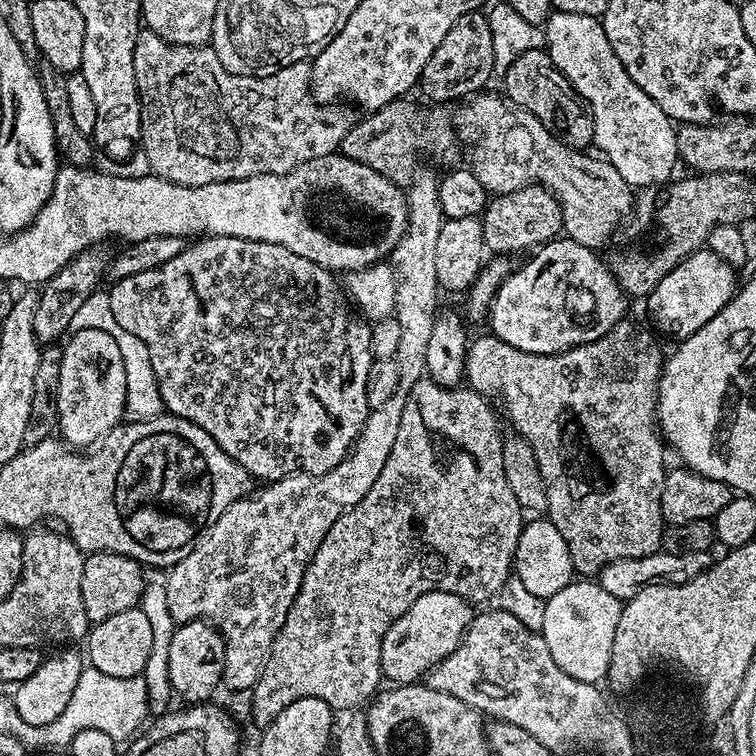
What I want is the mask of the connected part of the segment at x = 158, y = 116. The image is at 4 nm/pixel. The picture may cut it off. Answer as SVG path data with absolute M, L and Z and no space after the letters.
M144 30L134 46L134 78L140 95L138 144L150 158L151 175L182 186L230 182L258 174L281 176L299 164L333 155L354 123L351 107L340 102L320 104L312 96L308 60L279 68L269 76L239 76L222 66L211 46L167 44L158 34Z

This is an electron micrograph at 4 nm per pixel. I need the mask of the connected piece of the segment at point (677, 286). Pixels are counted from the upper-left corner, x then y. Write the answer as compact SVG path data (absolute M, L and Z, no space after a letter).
M703 248L696 252L692 252L690 255L687 256L687 258L685 258L681 263L679 263L678 266L676 266L674 270L670 272L670 274L666 274L666 276L662 278L662 281L658 282L658 286L655 287L655 290L652 291L651 294L649 294L645 299L644 304L646 304L651 318L655 321L655 322L652 322L653 327L658 332L660 330L662 333L668 336L671 335L672 337L674 337L674 340L681 340L686 337L689 337L690 334L700 332L702 326L708 325L710 322L710 319L714 318L716 314L720 313L725 308L725 306L729 303L732 297L735 295L736 287L738 284L738 279L736 280L735 275L737 276L735 268L729 265L728 263L726 263L725 260L720 258L720 256L716 255L714 251L707 248Z

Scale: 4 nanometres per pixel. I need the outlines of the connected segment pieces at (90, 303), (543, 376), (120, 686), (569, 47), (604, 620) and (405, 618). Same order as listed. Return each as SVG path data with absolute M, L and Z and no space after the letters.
M97 290L92 293L86 302L82 302L80 309L74 314L72 332L82 330L106 330L114 342L118 342L118 351L122 353L122 366L126 366L126 406L124 407L124 420L127 423L146 422L150 418L161 415L165 411L162 394L158 390L158 378L154 378L154 366L150 366L150 350L146 350L146 342L142 338L134 338L122 326L118 326L114 313L110 310L108 292Z
M625 318L618 321L618 323L610 329L606 335L602 338L598 338L594 342L589 344L578 344L575 348L567 348L565 352L555 352L554 354L530 354L526 350L518 350L514 346L510 346L506 342L502 342L498 337L491 334L485 334L471 341L468 345L468 353L464 359L464 380L467 387L471 388L473 392L485 398L493 398L497 396L498 399L504 403L504 412L508 415L508 420L513 424L515 431L520 435L523 440L530 444L530 450L534 450L534 458L538 458L538 470L542 470L542 478L544 479L544 485L546 486L546 498L548 499L548 511L546 513L547 519L552 519L552 524L556 527L555 535L562 541L563 547L566 549L566 554L572 559L573 573L579 574L584 578L595 577L603 568L610 562L615 560L621 560L622 558L642 558L646 554L654 554L661 551L660 539L664 533L666 527L664 523L664 515L662 514L662 482L664 481L664 474L666 471L666 465L664 465L664 452L666 453L666 444L662 439L659 427L656 422L656 403L658 402L658 386L660 385L660 370L664 367L666 359L665 353L660 353L660 344L655 340L653 329L651 327L643 328L640 324L635 324L631 318Z
M88 666L83 669L78 680L78 686L66 705L66 710L41 728L31 728L27 731L29 741L37 740L48 748L67 749L72 739L80 730L102 730L110 734L117 742L127 741L135 737L145 727L149 719L148 695L143 675L130 678L110 678L110 674L102 674L102 670Z
M553 11L548 17L547 24L543 25L544 43L548 56L554 62L554 66L563 76L572 83L572 89L579 94L580 99L588 105L588 110L592 114L594 122L594 134L592 139L595 147L600 147L599 151L612 163L614 170L618 170L618 174L622 174L622 178L626 178L626 182L633 186L664 186L673 179L676 164L678 165L678 153L676 150L676 133L674 121L668 117L662 110L662 106L658 106L658 102L654 102L654 98L650 98L650 94L646 94L646 90L642 90L630 78L630 74L626 74L626 66L622 66L622 62L618 62L618 54L614 54L614 50L610 46L610 38L606 38L606 30L603 23L595 16L587 16L586 14L570 14L569 12Z
M574 580L546 601L541 636L554 662L572 678L599 683L607 677L610 650L618 628L623 603L602 590L598 582Z
M431 592L422 594L386 630L382 638L382 658L380 659L380 671L385 681L393 685L414 684L421 678L427 677L432 669L439 666L442 661L462 642L462 638L468 633L468 627L474 615L473 605L463 600L458 594L449 592Z

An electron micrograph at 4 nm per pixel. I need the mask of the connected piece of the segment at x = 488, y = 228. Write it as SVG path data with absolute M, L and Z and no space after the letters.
M531 184L505 196L493 195L487 201L480 225L484 235L484 247L489 253L512 254L508 252L524 252L527 248L535 250L549 240L557 239L564 223L560 204L552 197L552 193L547 188L541 188L539 184Z

